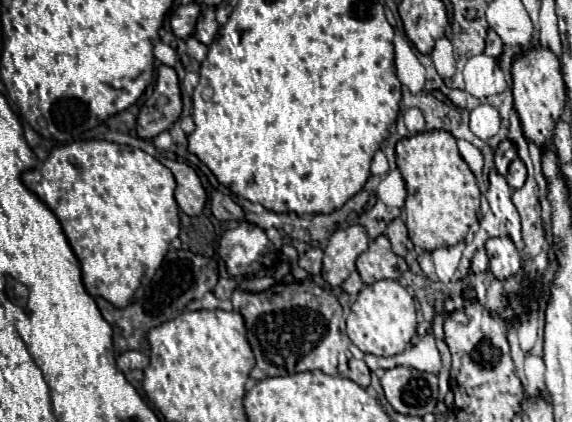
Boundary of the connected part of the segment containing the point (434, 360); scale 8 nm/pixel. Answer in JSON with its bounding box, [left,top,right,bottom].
[387,332,441,374]

